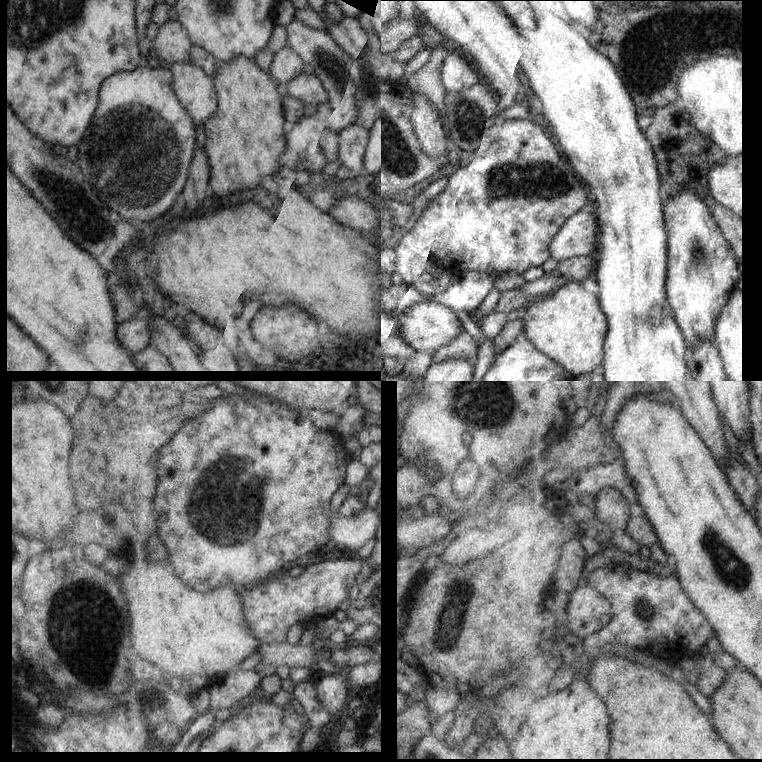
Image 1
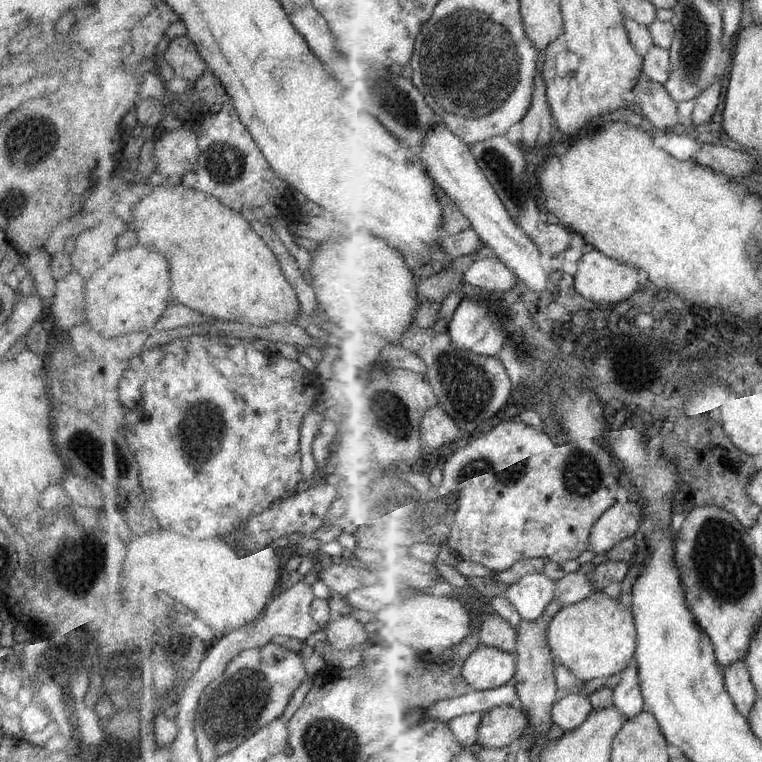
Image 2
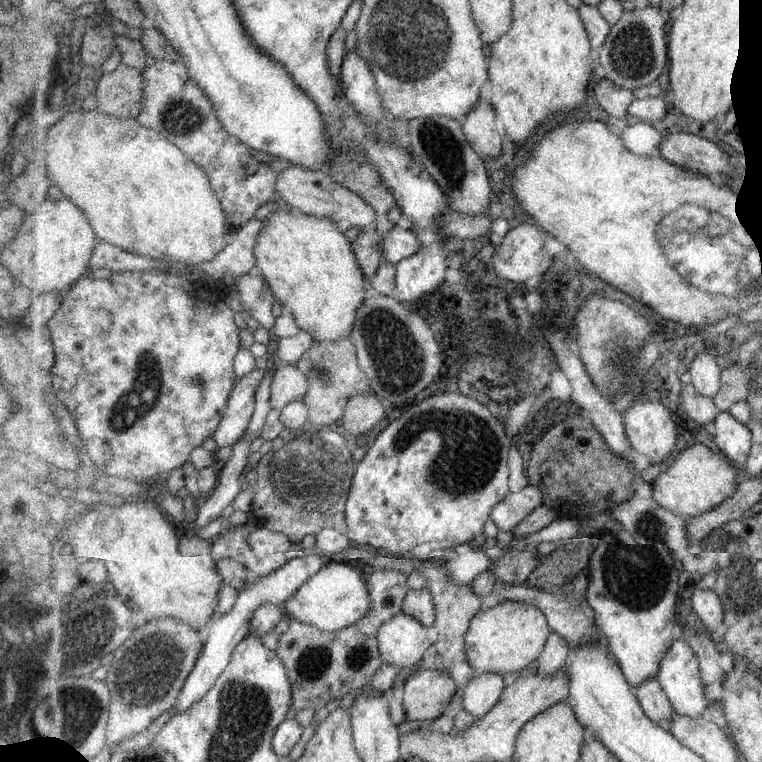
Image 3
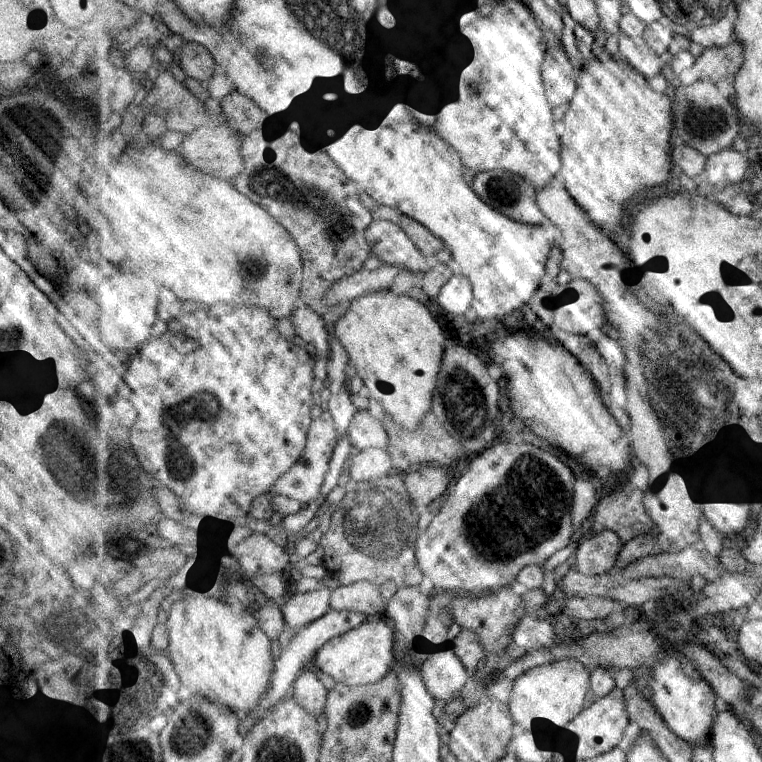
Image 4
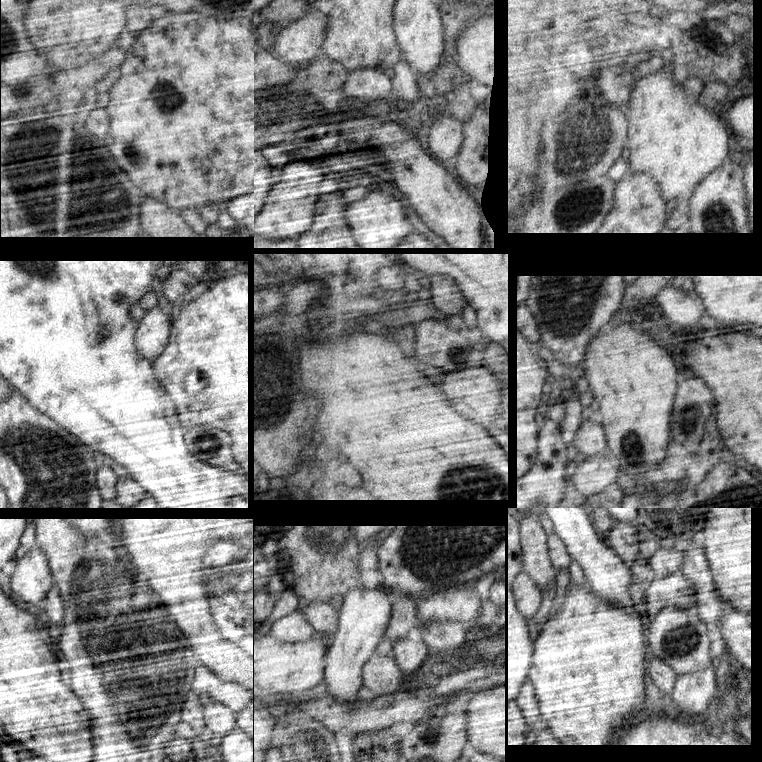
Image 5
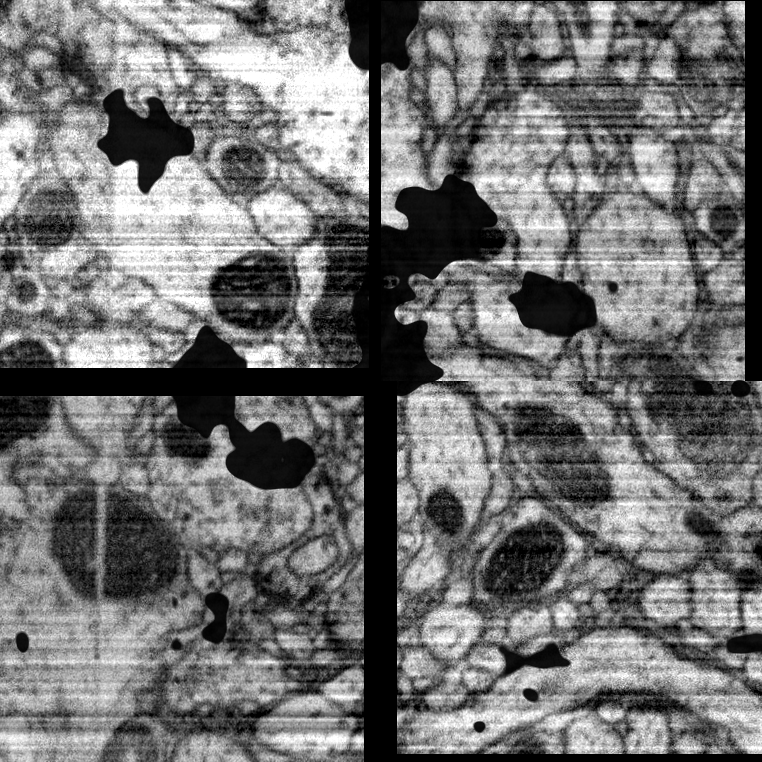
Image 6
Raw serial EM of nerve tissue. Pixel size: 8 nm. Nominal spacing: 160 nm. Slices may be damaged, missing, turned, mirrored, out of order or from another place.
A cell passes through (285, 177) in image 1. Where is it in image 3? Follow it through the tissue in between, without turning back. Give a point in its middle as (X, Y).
(615, 101)

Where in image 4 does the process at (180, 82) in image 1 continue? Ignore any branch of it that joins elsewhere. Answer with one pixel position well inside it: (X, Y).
(560, 81)

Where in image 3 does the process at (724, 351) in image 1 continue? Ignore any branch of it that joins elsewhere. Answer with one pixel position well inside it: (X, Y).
(679, 674)

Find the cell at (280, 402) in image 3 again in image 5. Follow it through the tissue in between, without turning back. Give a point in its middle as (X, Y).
(593, 441)

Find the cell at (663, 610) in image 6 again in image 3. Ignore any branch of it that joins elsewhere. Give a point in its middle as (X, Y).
(517, 507)

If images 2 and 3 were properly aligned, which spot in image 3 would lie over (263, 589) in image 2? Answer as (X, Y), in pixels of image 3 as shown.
(148, 548)

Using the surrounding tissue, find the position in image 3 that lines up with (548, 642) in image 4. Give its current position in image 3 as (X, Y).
(504, 593)

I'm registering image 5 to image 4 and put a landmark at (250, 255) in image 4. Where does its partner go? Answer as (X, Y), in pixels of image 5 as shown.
(476, 489)

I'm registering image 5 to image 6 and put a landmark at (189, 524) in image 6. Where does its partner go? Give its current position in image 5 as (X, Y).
(152, 166)

